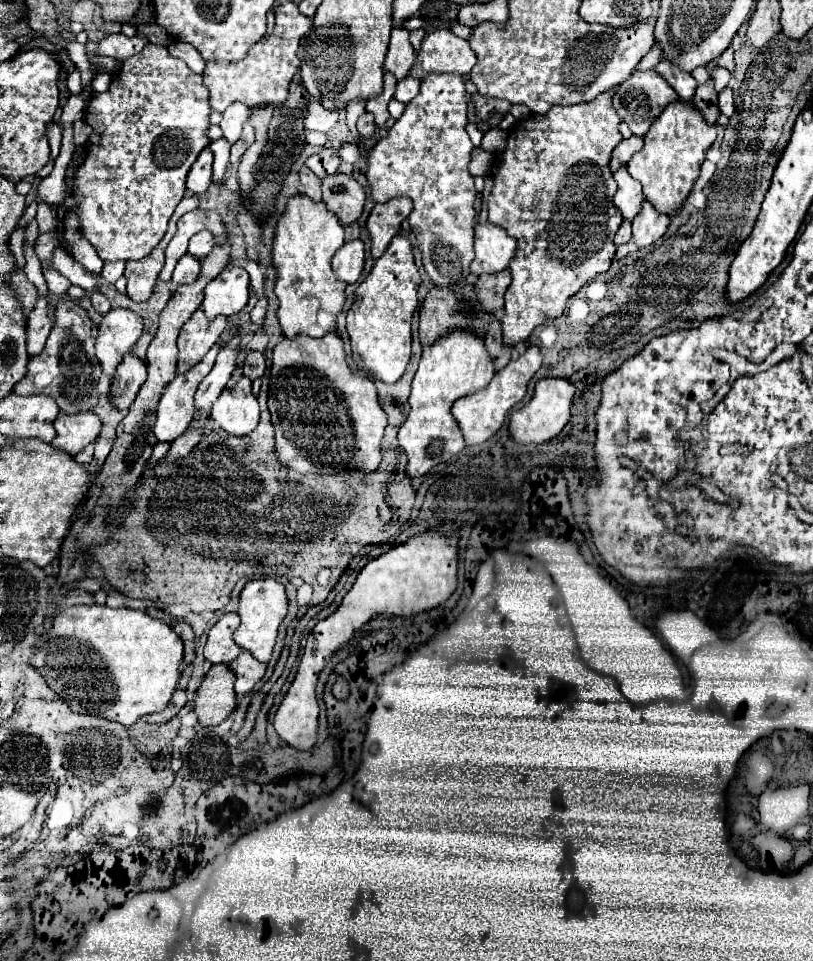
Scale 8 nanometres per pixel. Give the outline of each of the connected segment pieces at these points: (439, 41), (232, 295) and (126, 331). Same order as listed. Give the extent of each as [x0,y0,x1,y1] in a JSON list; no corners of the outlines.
[[409,30,475,80],[203,266,249,318],[95,310,143,378]]

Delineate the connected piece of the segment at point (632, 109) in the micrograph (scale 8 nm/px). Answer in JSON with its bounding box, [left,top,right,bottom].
[613,70,679,136]

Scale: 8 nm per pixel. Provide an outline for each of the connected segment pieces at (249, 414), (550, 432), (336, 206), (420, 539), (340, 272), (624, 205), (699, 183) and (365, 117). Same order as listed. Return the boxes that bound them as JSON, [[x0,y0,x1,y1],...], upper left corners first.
[[211,378,259,436],[509,378,575,444],[323,174,365,224],[275,530,459,750],[333,240,365,284],[613,168,645,222],[689,160,716,197],[357,112,375,138]]

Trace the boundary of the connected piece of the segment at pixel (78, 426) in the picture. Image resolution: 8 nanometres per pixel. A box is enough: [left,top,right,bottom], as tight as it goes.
[51,412,101,456]

